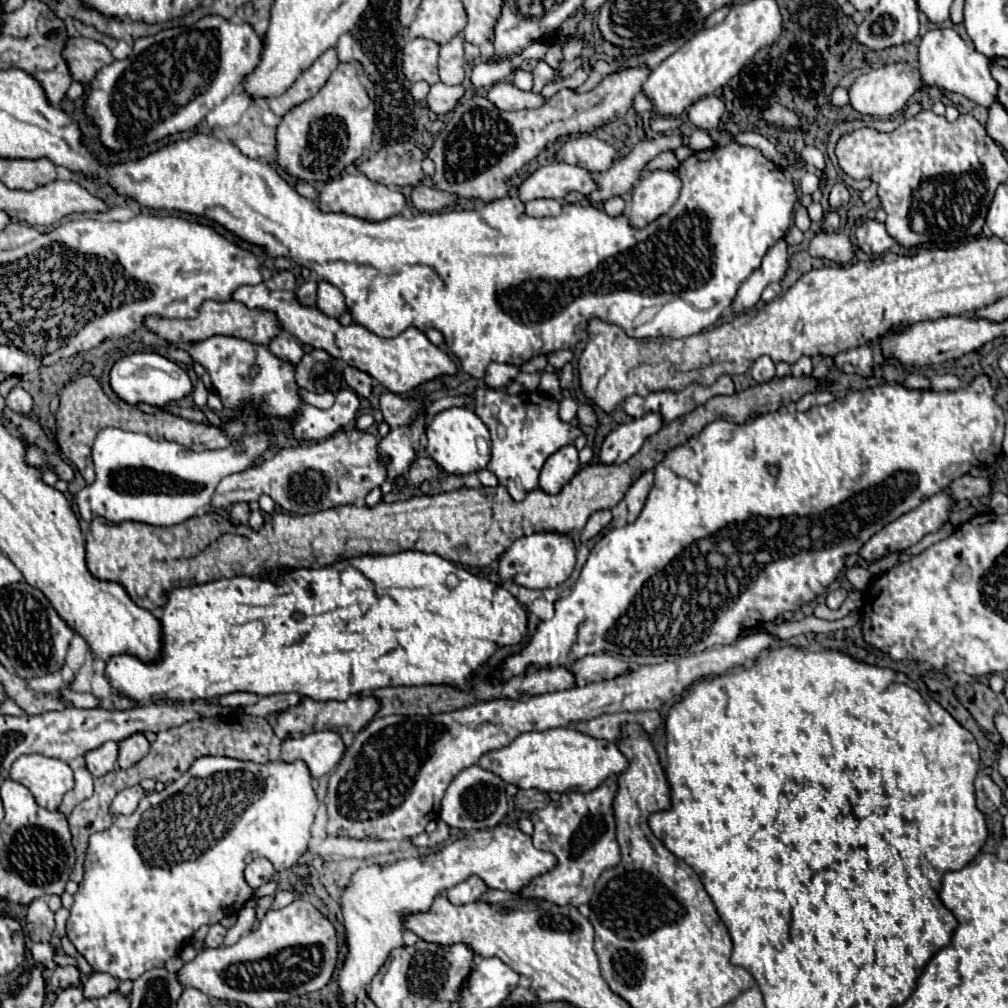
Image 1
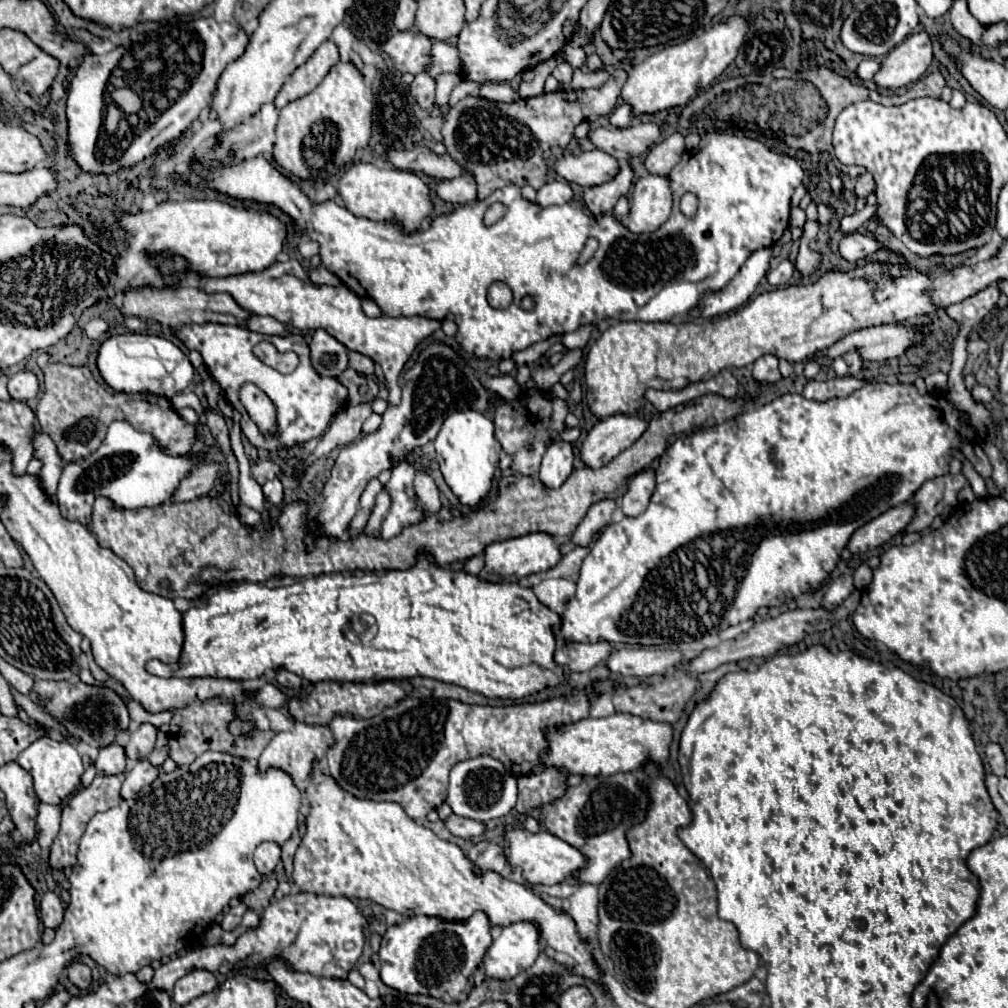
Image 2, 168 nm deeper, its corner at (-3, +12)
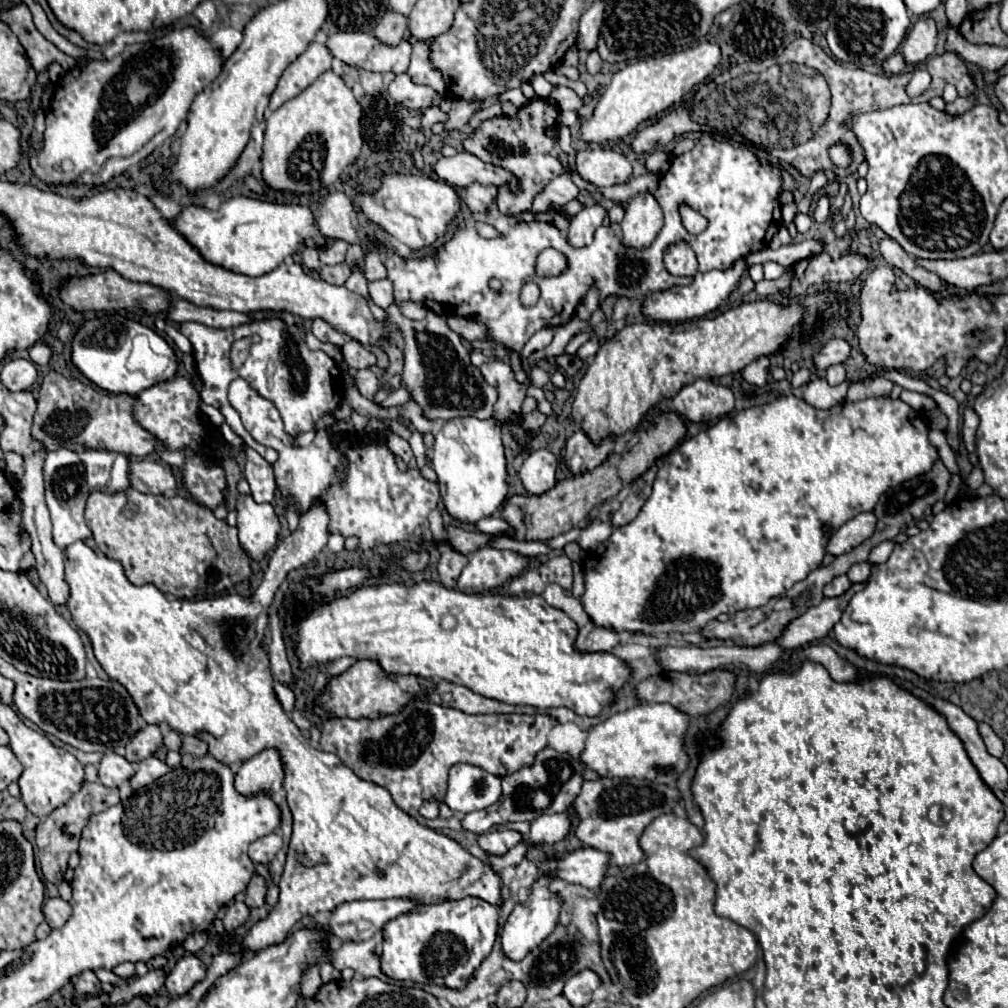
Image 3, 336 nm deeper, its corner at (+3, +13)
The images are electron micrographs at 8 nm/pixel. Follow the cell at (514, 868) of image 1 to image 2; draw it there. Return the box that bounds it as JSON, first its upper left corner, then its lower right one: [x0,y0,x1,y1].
[503,827,585,885]

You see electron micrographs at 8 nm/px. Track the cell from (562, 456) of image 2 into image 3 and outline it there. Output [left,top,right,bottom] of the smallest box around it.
[519,450,557,496]

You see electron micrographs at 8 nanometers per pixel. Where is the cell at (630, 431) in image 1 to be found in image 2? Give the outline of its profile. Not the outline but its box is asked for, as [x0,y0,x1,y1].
[581,415,647,469]

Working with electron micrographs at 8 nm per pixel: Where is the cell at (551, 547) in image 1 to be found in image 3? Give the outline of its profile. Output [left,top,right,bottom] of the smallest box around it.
[457,546,527,594]

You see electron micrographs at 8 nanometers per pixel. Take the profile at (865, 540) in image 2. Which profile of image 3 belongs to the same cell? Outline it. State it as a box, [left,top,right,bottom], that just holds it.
[827,512,875,556]

